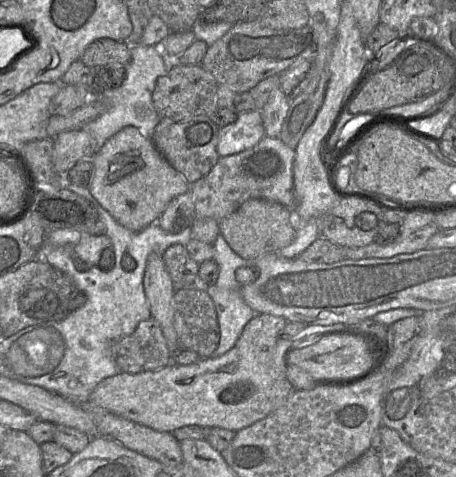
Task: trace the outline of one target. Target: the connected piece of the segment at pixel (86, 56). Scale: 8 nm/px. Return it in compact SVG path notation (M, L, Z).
M101 38L90 43L79 60L92 68L101 65L126 67L130 59L130 51L124 42Z

